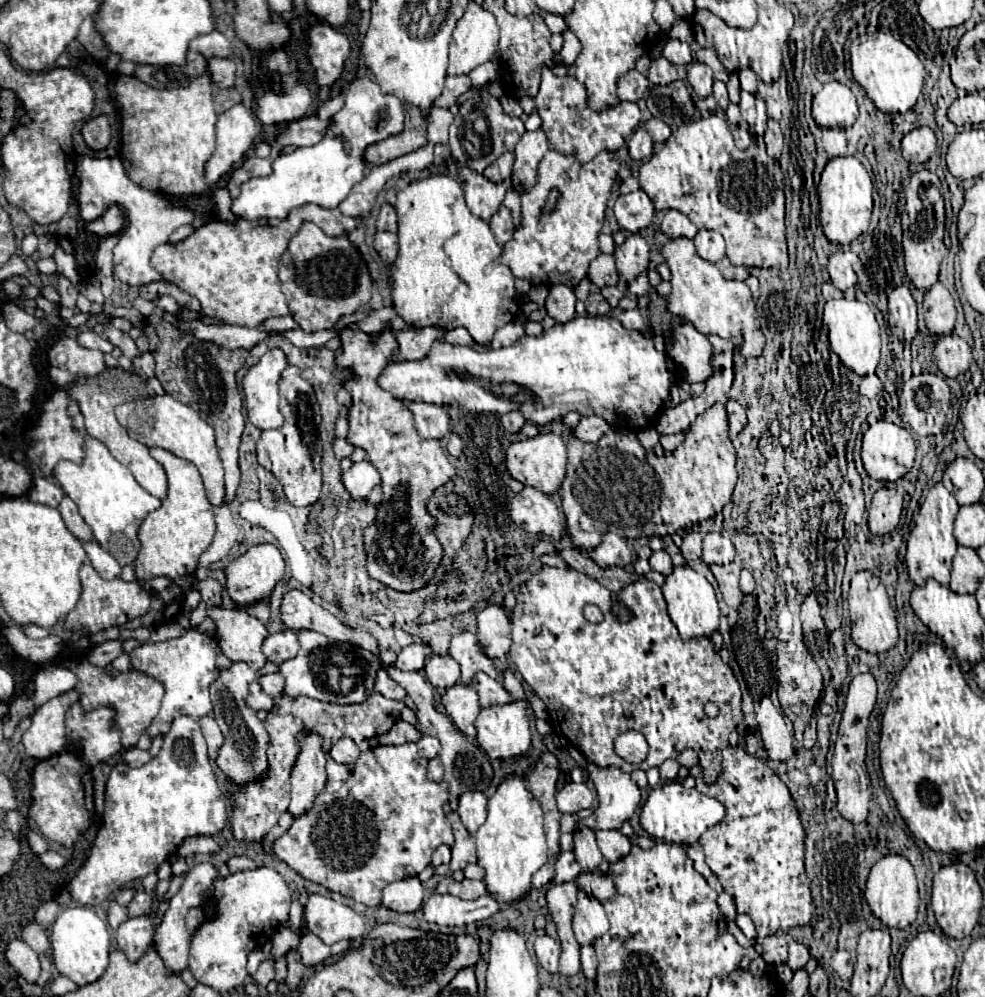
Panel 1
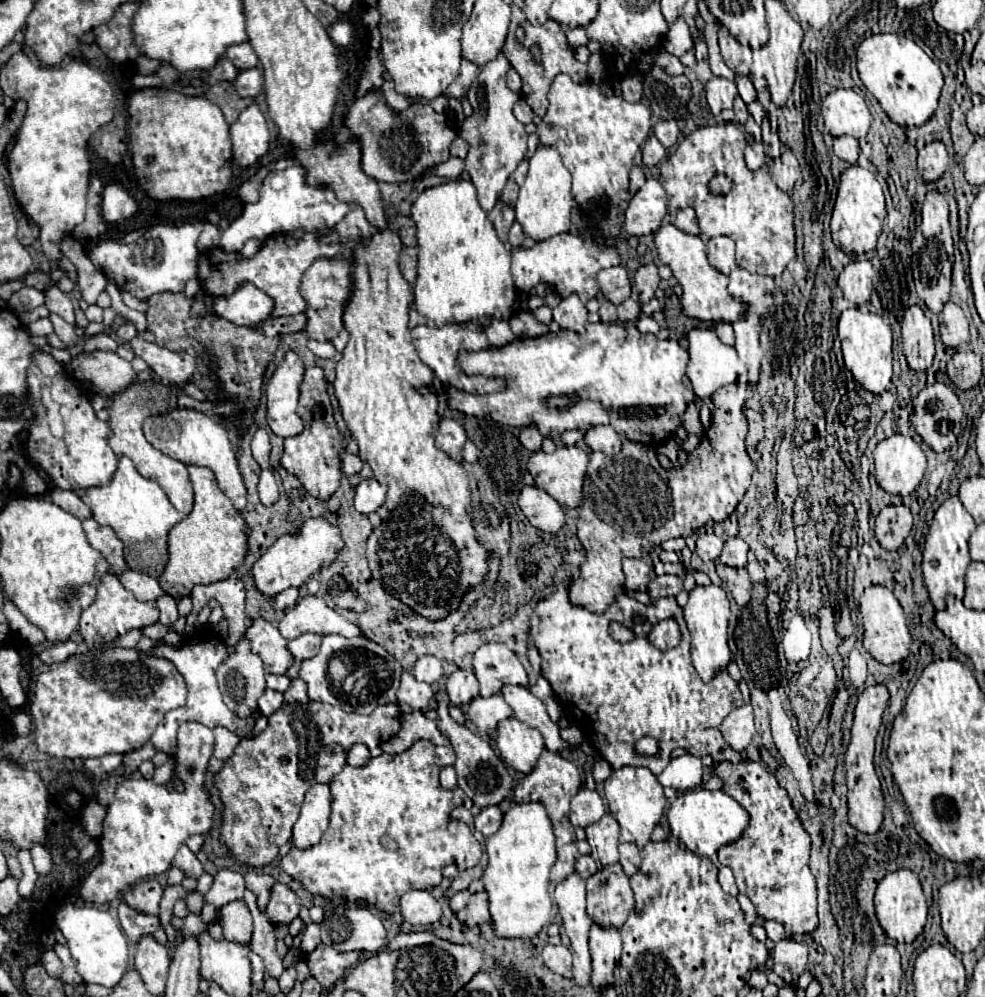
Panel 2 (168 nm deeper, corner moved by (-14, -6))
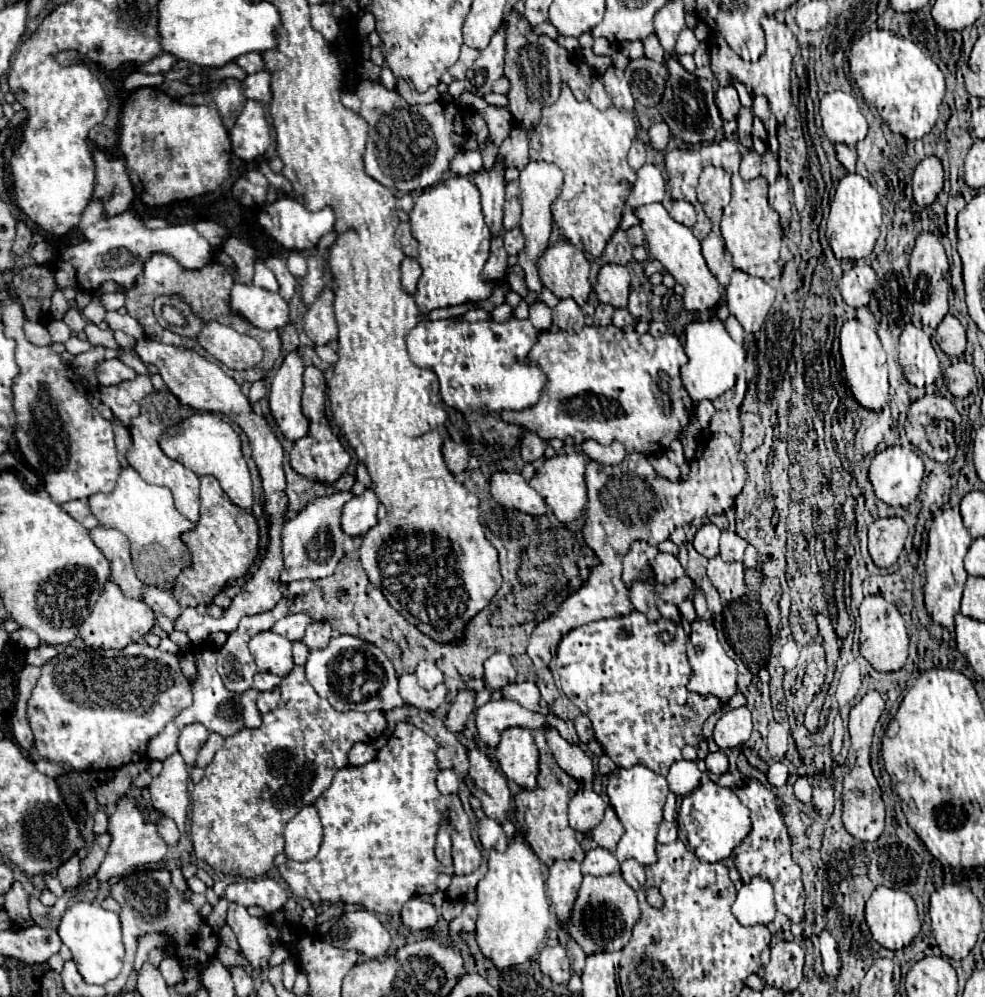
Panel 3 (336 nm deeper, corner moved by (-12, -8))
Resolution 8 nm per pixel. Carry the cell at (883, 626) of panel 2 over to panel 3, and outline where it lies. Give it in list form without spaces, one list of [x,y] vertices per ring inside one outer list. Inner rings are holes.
[[[864,597],[860,605],[860,655],[876,671],[898,671],[906,663],[909,644],[906,625],[896,605],[888,603],[882,597]]]

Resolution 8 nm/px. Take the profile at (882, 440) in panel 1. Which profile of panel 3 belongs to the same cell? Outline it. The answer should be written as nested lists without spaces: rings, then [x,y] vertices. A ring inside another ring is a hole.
[[[900,445],[888,447],[870,463],[870,483],[880,501],[892,507],[908,507],[920,493],[924,463],[912,451]]]

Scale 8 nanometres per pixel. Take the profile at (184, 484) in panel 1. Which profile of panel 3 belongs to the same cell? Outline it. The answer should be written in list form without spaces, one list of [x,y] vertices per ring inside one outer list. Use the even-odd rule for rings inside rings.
[[[200,477],[200,483],[200,521],[194,531],[186,531],[182,537],[192,553],[192,567],[184,569],[174,585],[174,595],[182,607],[210,605],[214,595],[218,595],[230,581],[248,575],[260,553],[260,527],[256,517],[234,505],[216,477]]]

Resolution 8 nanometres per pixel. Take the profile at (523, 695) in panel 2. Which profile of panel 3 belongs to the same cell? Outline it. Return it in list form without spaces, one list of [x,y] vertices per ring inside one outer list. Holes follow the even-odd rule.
[[[546,725],[546,741],[548,741],[550,751],[554,753],[558,767],[564,773],[574,777],[578,783],[592,783],[594,781],[594,777],[596,777],[594,763],[578,745],[572,745],[566,739],[562,739],[560,733],[548,725]]]

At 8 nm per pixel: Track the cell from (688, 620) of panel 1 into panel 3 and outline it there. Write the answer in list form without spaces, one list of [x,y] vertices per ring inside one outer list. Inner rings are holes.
[[[694,621],[692,635],[688,641],[688,659],[692,667],[692,677],[688,681],[688,691],[698,695],[714,695],[726,705],[736,695],[736,663],[726,655],[722,645],[718,643],[716,629],[712,621]]]

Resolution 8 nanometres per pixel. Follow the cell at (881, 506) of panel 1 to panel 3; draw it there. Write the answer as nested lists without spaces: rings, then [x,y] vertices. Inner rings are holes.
[[[900,517],[876,519],[868,529],[868,551],[876,567],[888,569],[894,565],[904,549],[908,527]]]

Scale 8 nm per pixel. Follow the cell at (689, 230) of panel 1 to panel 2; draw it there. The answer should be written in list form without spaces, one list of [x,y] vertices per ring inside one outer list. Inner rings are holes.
[[[688,207],[688,209],[680,209],[678,215],[676,215],[674,225],[676,225],[680,231],[690,233],[690,235],[698,235],[698,233],[700,233],[700,229],[698,229],[698,221],[696,221],[696,213],[694,213],[692,207]]]

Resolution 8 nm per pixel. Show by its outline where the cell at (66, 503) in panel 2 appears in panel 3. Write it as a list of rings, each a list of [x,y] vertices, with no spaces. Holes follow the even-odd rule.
[[[82,499],[70,501],[70,503],[64,503],[62,507],[64,507],[76,521],[80,521],[86,529],[92,529],[92,527],[98,525],[98,521],[96,521],[96,517],[92,515],[92,511],[90,511],[90,507],[88,507],[86,501],[82,501]]]

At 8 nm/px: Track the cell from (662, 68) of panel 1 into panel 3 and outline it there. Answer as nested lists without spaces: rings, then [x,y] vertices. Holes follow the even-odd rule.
[[[648,35],[644,41],[644,55],[652,61],[662,61],[664,63],[664,49],[660,47],[656,35]]]

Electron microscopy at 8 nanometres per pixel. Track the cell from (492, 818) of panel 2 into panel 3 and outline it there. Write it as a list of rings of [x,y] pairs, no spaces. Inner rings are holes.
[[[488,817],[478,821],[478,837],[480,837],[480,843],[486,851],[490,851],[490,849],[504,851],[508,845],[508,839],[502,831],[502,825],[496,825],[496,821],[492,821]]]

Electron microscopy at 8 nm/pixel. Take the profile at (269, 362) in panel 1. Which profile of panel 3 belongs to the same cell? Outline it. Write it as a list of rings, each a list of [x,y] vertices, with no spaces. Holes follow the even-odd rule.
[[[288,353],[282,367],[272,379],[270,387],[270,409],[282,431],[290,441],[298,441],[308,435],[308,419],[302,413],[302,373],[304,361],[298,353]]]

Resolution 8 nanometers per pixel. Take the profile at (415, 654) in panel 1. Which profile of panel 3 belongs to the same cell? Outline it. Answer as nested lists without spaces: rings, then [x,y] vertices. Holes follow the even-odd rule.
[[[426,661],[418,663],[414,675],[418,677],[418,683],[420,683],[424,689],[434,689],[438,683],[444,681],[442,671],[440,671],[434,663],[426,663]]]

